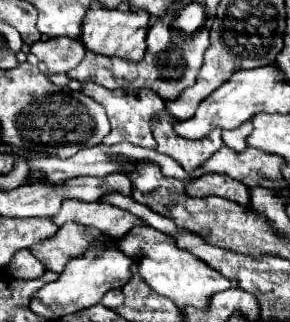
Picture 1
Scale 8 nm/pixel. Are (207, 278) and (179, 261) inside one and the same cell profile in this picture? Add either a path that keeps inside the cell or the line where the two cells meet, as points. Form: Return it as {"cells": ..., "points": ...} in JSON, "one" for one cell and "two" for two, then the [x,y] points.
{"cells":"one","points":[[189,278]]}

